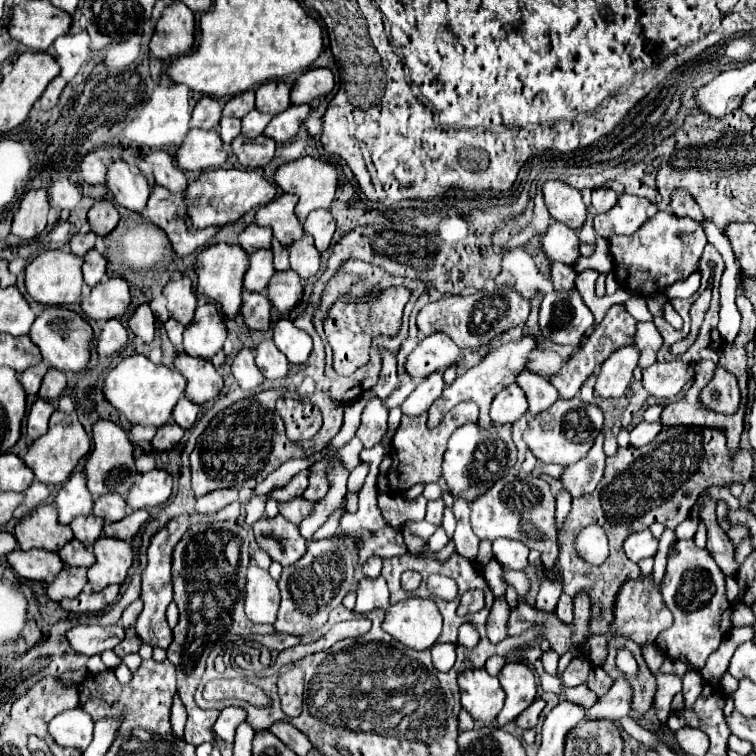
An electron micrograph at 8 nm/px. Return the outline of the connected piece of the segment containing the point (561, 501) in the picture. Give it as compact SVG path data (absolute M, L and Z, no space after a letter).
M558 492L558 496L556 496L556 528L558 530L564 526L564 520L566 520L568 512L570 512L570 502L572 502L570 494Z

